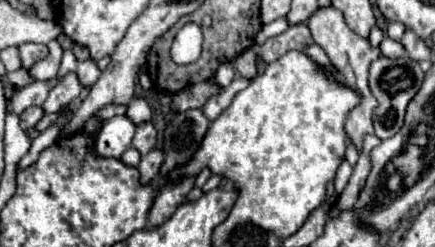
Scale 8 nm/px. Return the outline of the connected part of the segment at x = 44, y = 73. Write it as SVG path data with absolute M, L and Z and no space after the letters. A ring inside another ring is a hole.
M58 40L48 42L48 50L50 50L50 54L46 56L46 60L42 60L42 62L38 62L38 64L34 64L34 66L30 68L30 74L32 74L36 80L50 80L50 78L54 78L56 72L58 72L58 66L60 66L60 60L62 60L64 50L62 50L62 46L58 44Z

